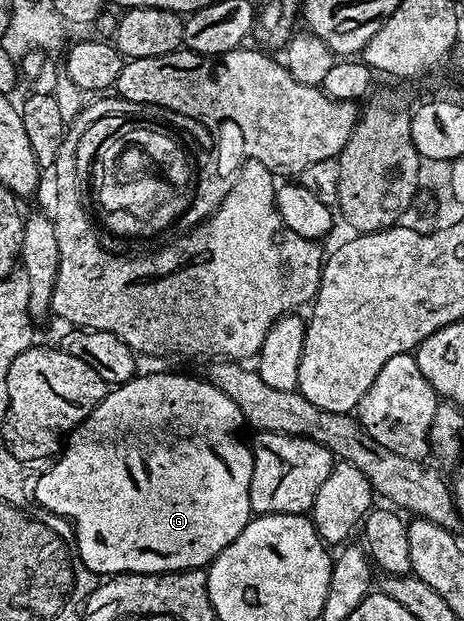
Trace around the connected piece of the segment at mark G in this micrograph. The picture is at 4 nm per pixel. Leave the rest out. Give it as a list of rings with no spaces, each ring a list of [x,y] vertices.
[[[154,372],[151,376],[135,375],[134,379],[129,380],[127,384],[120,384],[111,387],[107,391],[106,396],[96,406],[96,410],[92,410],[92,414],[88,414],[88,418],[79,424],[73,432],[70,433],[65,441],[64,447],[60,455],[49,465],[50,472],[46,472],[38,481],[33,481],[32,495],[35,504],[39,504],[41,508],[46,508],[50,512],[55,512],[57,516],[64,516],[74,526],[74,536],[78,540],[78,549],[80,550],[80,558],[84,562],[84,566],[88,566],[88,570],[92,570],[99,577],[109,578],[111,576],[119,576],[121,572],[139,572],[140,574],[156,574],[157,572],[182,572],[185,568],[201,568],[205,569],[220,554],[220,550],[224,550],[224,546],[228,546],[236,538],[236,534],[240,534],[240,530],[244,530],[244,526],[252,518],[250,510],[250,486],[253,484],[252,466],[254,465],[254,453],[248,440],[242,437],[242,428],[244,429],[244,421],[240,410],[236,406],[236,402],[232,402],[232,398],[228,398],[228,394],[224,394],[209,379],[202,378],[197,380],[194,376],[177,376],[174,372]]]

